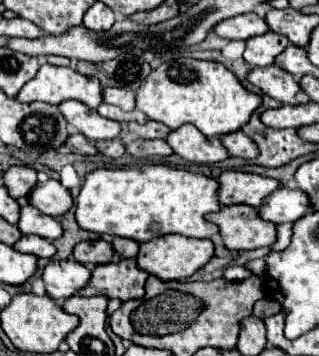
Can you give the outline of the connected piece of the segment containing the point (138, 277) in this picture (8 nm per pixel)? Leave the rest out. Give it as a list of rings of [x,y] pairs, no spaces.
[[[122,258],[120,262],[100,264],[92,270],[90,282],[78,292],[78,296],[106,296],[128,302],[144,296],[144,284],[148,274],[136,268],[136,260]]]

